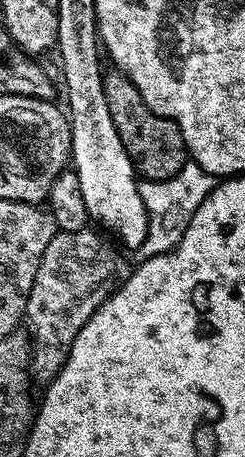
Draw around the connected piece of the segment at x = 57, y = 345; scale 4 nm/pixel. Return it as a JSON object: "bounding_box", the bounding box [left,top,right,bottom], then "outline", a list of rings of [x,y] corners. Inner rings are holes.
{"bounding_box":[24,229,128,384],"outline":[[[93,229],[59,230],[52,236],[52,244],[44,248],[40,268],[36,268],[36,280],[24,315],[25,325],[30,325],[28,334],[33,342],[29,368],[35,383],[48,384],[58,375],[80,328],[88,324],[96,308],[111,298],[126,280],[128,265],[122,259],[123,251]]]}

